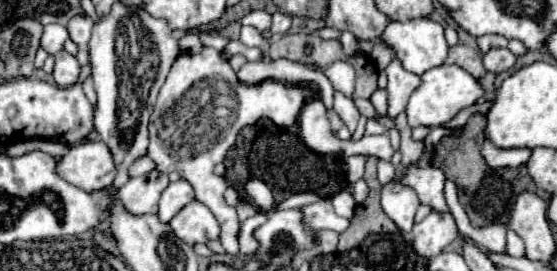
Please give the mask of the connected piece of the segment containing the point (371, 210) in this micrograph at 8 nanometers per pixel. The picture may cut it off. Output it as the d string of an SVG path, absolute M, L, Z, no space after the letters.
M369 156L365 164L365 182L369 186L369 196L365 198L363 204L357 206L357 212L353 216L353 222L347 232L341 234L339 238L339 252L349 252L351 248L357 248L367 234L389 234L397 232L395 222L387 218L379 204L379 194L381 194L381 184L377 182L377 158Z

